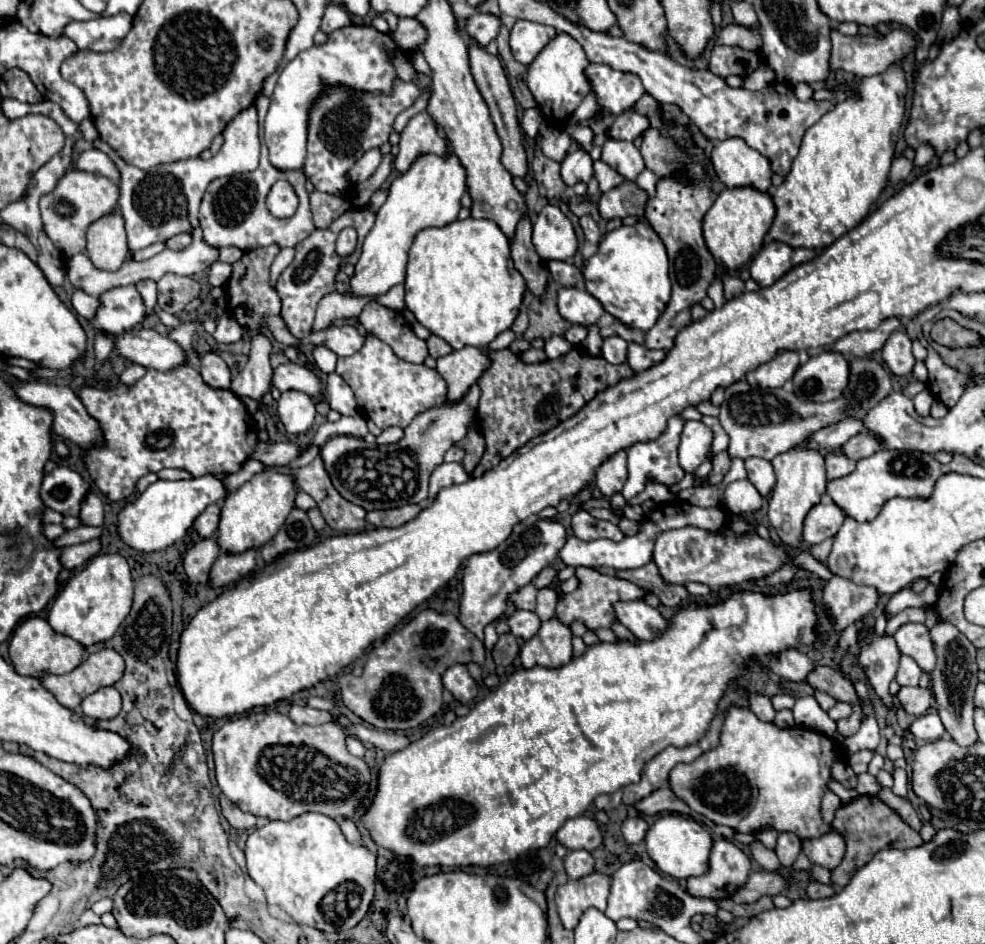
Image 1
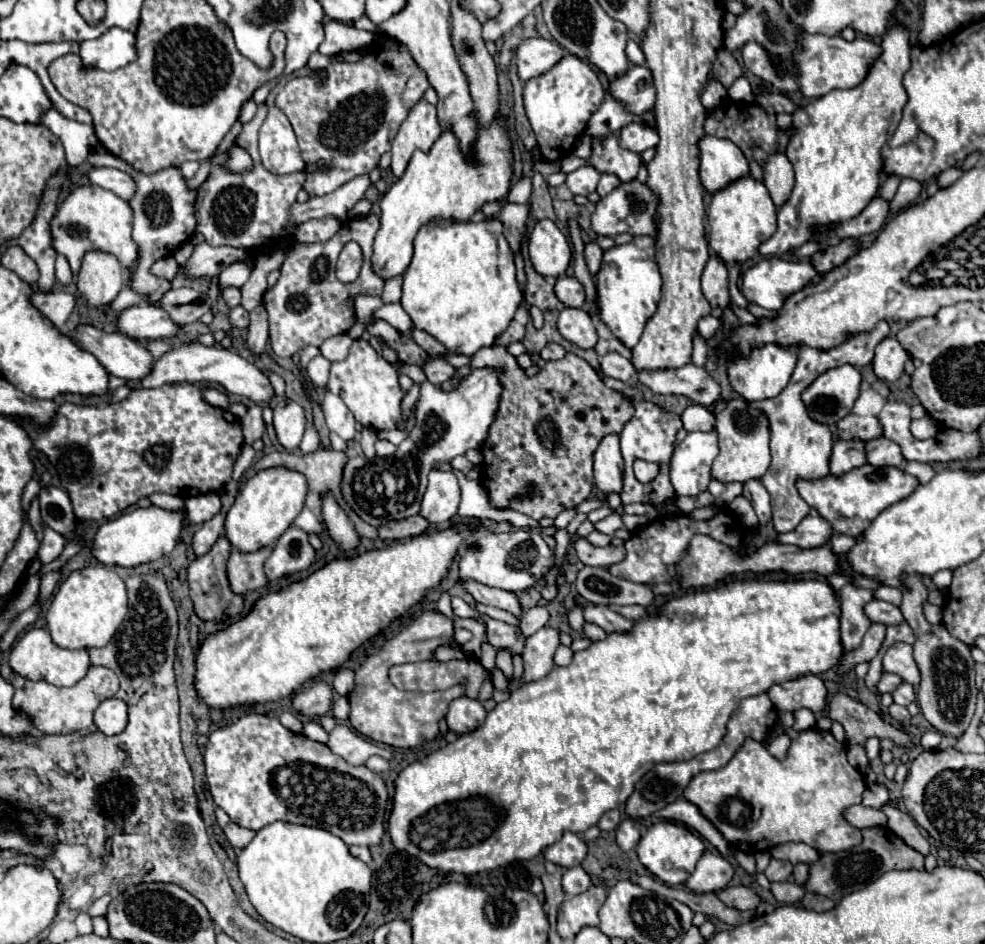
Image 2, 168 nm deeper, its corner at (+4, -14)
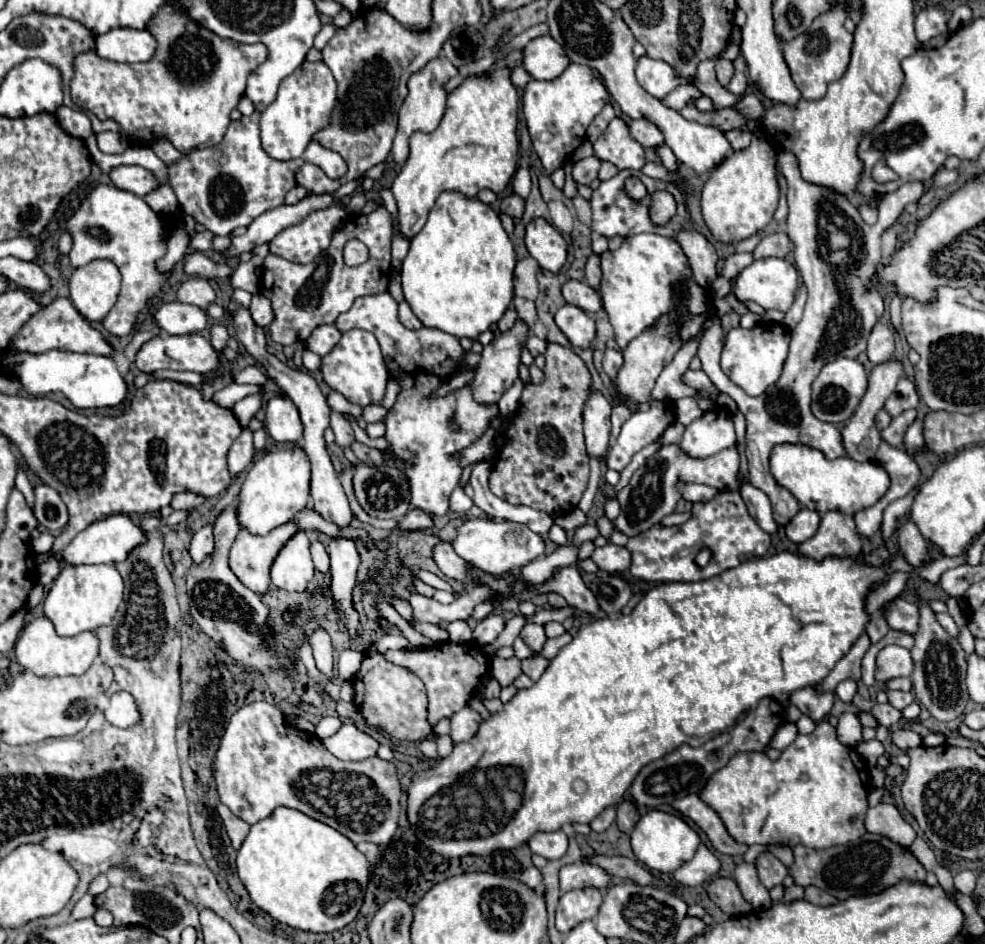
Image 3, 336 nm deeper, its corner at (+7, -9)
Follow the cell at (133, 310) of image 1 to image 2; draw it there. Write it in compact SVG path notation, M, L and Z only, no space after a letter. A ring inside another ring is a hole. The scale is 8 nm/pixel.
M153 304L131 306L119 314L119 330L131 338L153 340L171 338L181 332L179 324L169 320L169 314Z

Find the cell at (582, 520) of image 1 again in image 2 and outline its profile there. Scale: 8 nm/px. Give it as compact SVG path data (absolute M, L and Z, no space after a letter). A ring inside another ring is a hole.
M577 538L573 542L573 548L579 556L579 560L587 566L601 566L609 568L625 558L625 548L623 546L605 546L605 548L595 548L591 546L585 538Z

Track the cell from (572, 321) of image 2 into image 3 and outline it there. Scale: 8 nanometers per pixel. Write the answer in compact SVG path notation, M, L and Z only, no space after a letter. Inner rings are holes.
M562 305L556 311L556 323L574 347L582 347L582 349L592 347L592 339L596 335L596 325L594 325L594 319L580 307Z

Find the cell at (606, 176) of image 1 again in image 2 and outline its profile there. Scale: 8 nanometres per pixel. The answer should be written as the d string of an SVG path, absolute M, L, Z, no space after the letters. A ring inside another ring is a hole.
M601 174L601 180L599 180L599 186L597 186L597 192L599 196L605 196L609 194L613 188L617 188L621 182L615 174Z

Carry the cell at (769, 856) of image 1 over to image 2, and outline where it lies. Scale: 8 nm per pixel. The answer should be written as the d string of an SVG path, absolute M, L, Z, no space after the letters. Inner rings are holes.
M773 882L771 892L773 892L775 900L783 902L783 904L795 904L805 894L805 892L801 892L801 886L795 882Z

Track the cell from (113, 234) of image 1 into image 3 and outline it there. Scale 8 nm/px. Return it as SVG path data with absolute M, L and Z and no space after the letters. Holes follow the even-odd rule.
M108 259L90 261L70 277L70 299L88 321L102 321L120 293L120 271Z

